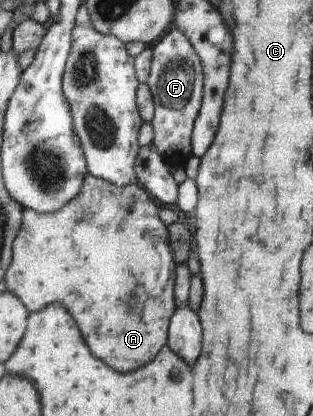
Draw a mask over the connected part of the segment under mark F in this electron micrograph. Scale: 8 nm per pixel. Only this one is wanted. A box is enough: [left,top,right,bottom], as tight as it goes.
[147,27,204,165]

